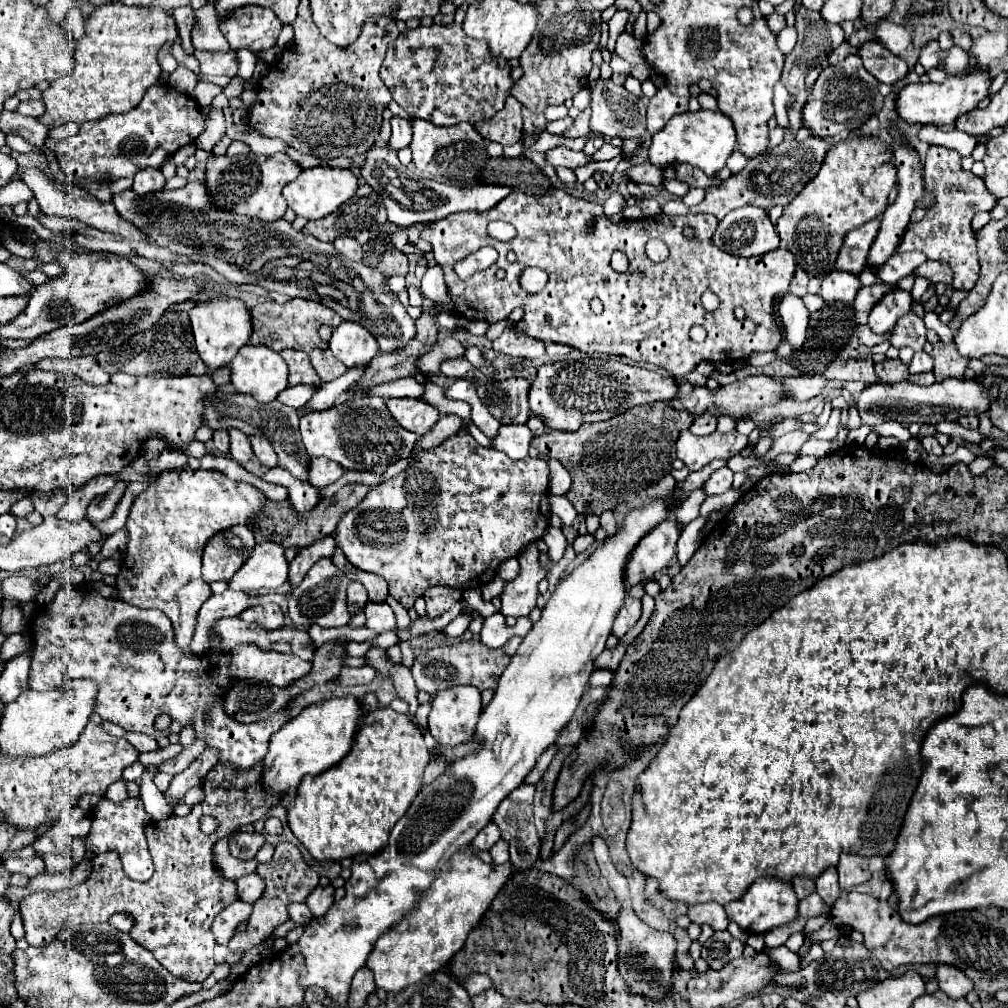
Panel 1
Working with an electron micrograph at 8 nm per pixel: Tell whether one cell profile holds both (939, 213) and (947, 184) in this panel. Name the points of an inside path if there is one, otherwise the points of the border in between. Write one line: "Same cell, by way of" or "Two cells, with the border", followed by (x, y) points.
Same cell, by way of (944, 200)

